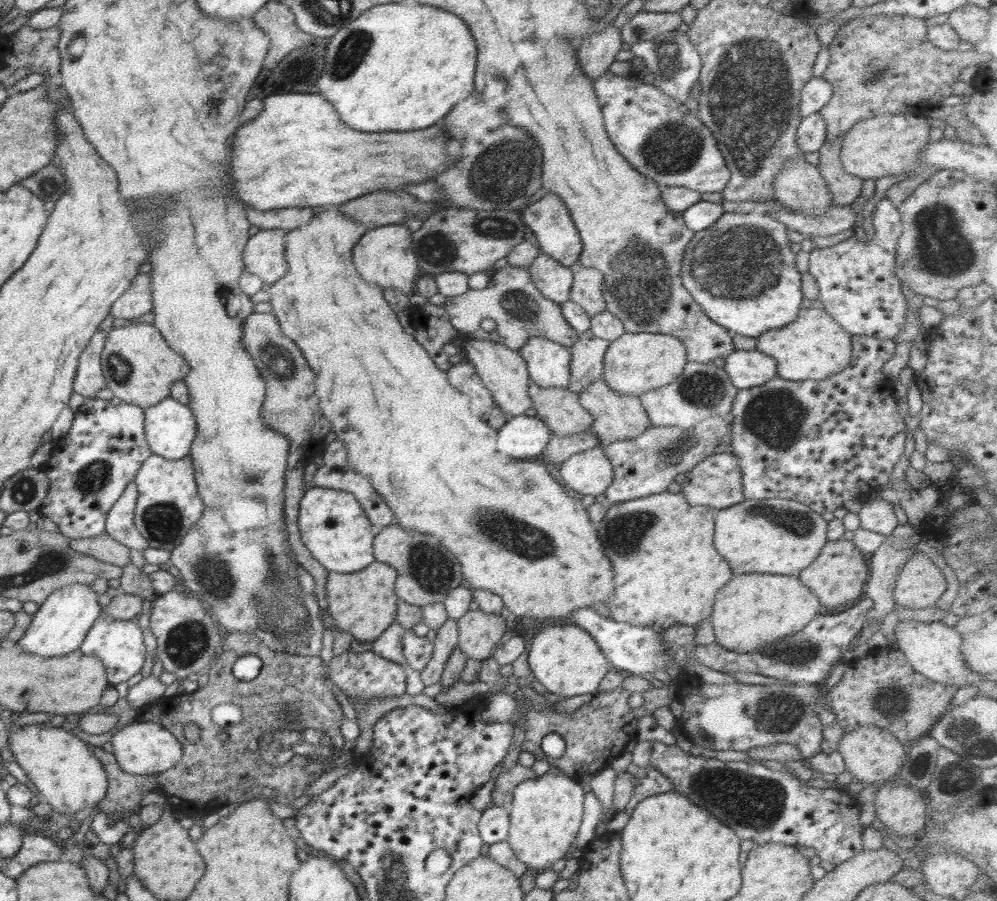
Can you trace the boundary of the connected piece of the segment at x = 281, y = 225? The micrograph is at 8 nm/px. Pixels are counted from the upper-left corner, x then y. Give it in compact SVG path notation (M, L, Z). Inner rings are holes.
M246 208L246 218L251 226L264 230L291 231L302 224L308 224L314 214L316 214L314 208L280 208L268 212L256 212L254 208Z

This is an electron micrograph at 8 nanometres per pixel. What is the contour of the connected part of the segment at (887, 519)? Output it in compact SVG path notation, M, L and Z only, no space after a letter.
M880 498L866 502L860 513L857 514L860 517L860 526L887 537L890 536L899 524L893 507L886 500Z

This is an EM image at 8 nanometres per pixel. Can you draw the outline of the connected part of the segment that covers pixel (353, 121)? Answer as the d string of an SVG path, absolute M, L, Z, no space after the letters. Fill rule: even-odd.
M418 2L410 5L384 3L365 10L331 37L324 58L326 66L316 82L316 92L336 108L350 128L362 132L406 132L428 128L442 120L474 90L476 44L472 34L466 32L466 24L452 12Z

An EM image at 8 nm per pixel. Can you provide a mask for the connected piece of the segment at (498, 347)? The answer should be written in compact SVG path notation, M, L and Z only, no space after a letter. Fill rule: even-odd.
M474 336L466 337L463 343L463 352L468 356L470 363L476 368L484 387L492 394L496 405L507 417L534 415L536 409L532 405L532 399L528 397L530 388L530 376L527 364L520 356L519 351L512 350L500 343L480 340Z

